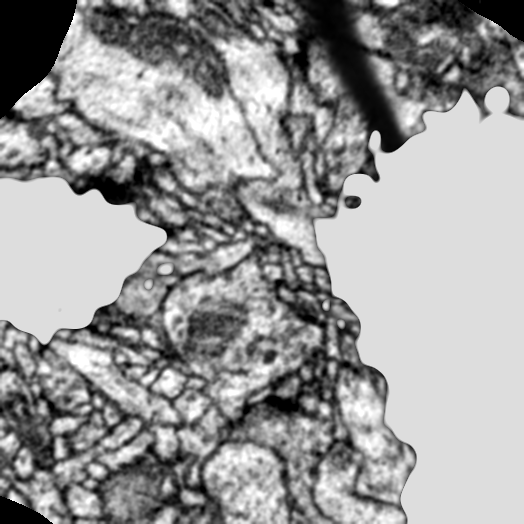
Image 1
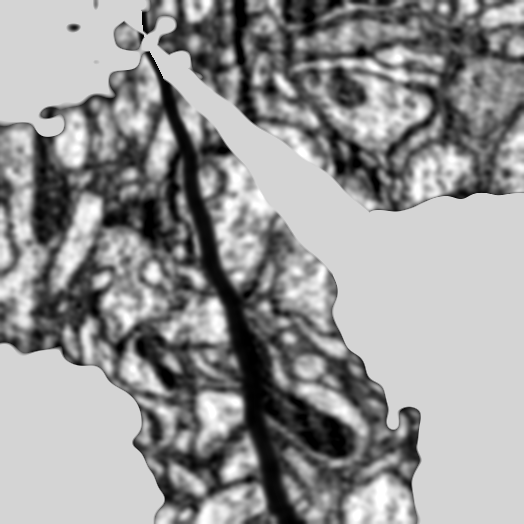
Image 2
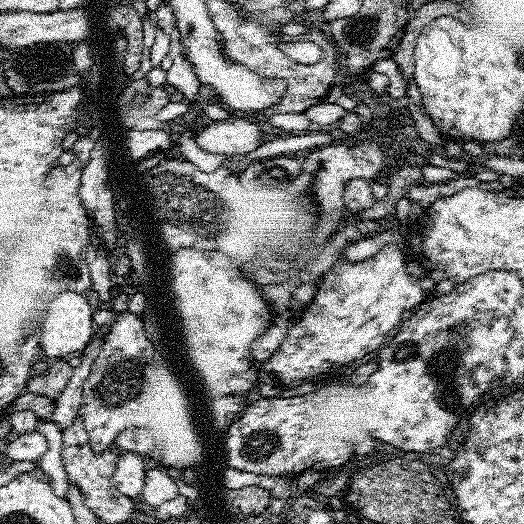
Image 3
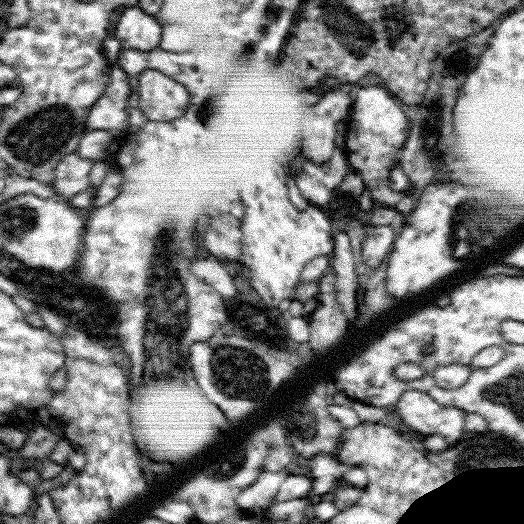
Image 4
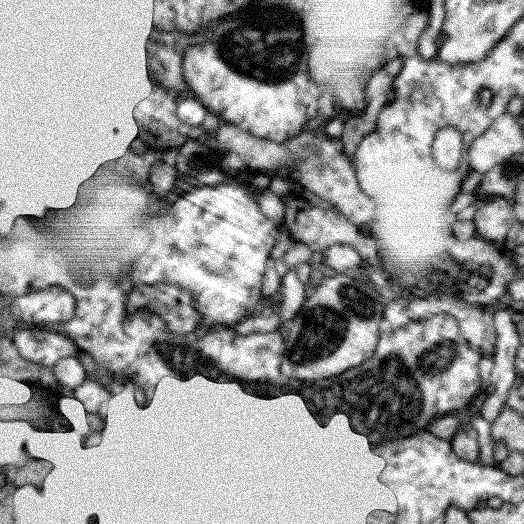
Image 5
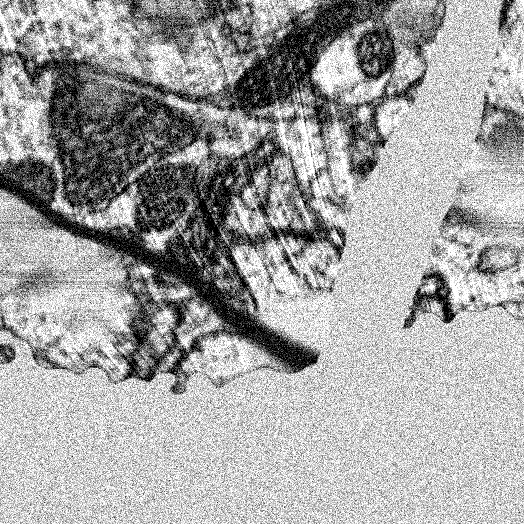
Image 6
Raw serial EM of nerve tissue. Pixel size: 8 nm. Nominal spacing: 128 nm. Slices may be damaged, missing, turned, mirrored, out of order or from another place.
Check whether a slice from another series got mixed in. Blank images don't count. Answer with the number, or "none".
1

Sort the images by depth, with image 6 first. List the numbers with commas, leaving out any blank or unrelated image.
6, 4, 5, 2, 3

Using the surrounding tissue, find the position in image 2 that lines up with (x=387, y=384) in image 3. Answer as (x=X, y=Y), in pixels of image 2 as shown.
(x=418, y=191)

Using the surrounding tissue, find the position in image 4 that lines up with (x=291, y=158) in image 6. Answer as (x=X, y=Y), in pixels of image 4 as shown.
(x=170, y=229)

